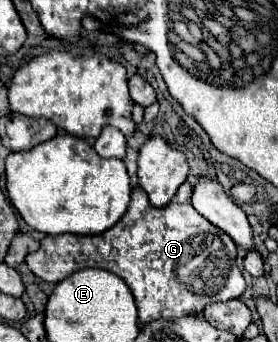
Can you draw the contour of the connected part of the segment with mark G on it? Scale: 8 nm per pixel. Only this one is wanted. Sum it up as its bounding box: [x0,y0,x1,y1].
[26,182,246,324]

